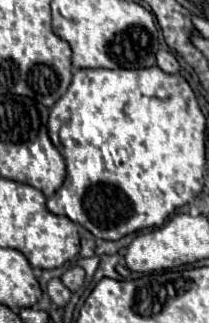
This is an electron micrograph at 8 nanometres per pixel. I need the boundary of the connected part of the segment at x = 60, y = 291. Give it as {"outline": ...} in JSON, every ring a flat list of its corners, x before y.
{"outline":[[52,279,48,283,48,295,50,295,52,303,58,307,66,307,66,303,70,301,70,291,62,285,60,279]]}

